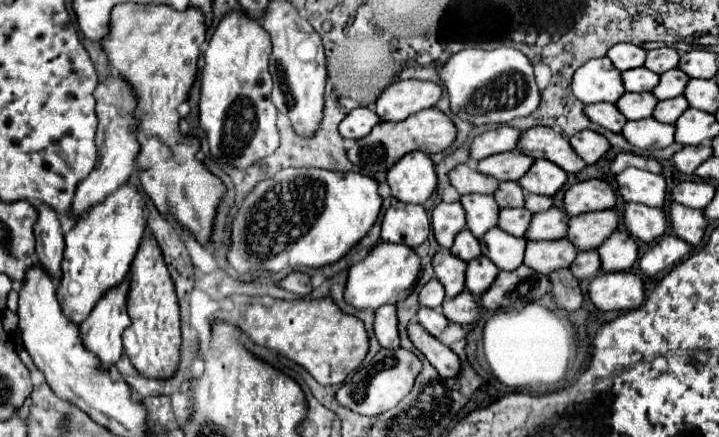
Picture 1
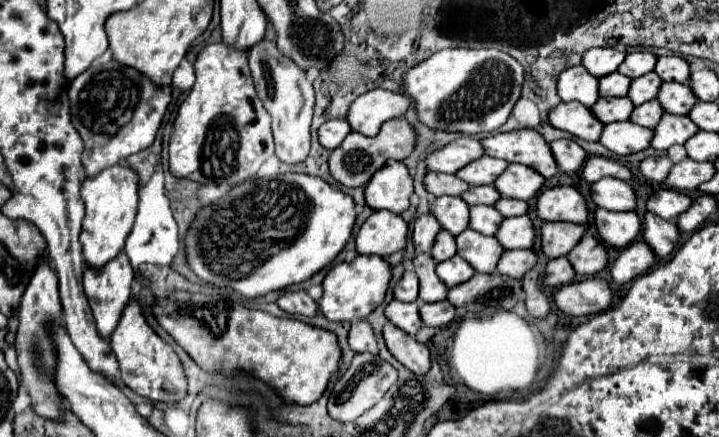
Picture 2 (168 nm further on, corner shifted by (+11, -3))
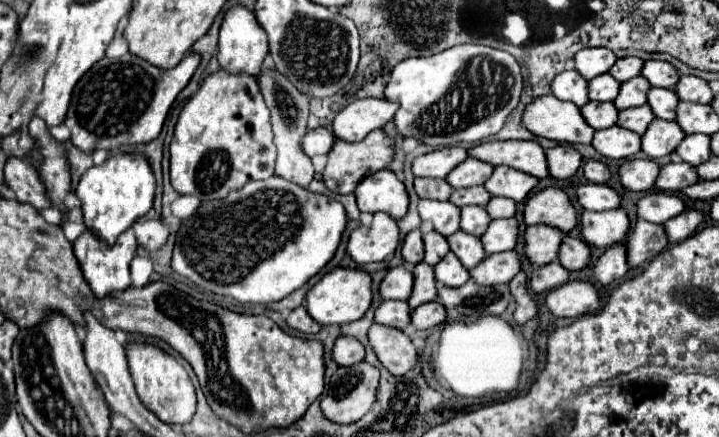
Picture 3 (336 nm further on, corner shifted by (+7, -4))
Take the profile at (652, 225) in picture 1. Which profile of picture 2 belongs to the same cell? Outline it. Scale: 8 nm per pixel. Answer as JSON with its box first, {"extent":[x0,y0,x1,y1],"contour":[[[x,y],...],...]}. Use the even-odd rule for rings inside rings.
{"extent":[595,208,641,248],"contour":[[[599,208],[595,212],[595,226],[601,240],[615,248],[629,246],[641,234],[641,220],[635,212],[611,212]]]}

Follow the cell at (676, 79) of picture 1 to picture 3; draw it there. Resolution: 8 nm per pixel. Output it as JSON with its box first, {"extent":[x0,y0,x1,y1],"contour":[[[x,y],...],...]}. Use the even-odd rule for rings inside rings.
{"extent":[615,77,649,111],"contour":[[[633,77],[619,87],[619,95],[615,97],[615,105],[619,111],[629,107],[645,105],[645,91],[649,91],[649,83],[643,77]]]}

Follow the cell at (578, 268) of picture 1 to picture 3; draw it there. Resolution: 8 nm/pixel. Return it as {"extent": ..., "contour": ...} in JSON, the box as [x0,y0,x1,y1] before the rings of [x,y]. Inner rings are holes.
{"extent":[529,261,569,293],"contour":[[[551,261],[549,265],[545,267],[537,267],[533,273],[531,273],[531,279],[529,279],[529,287],[535,291],[535,293],[543,293],[543,291],[549,291],[557,285],[563,285],[569,277],[569,271],[565,267],[561,267],[557,261]]]}

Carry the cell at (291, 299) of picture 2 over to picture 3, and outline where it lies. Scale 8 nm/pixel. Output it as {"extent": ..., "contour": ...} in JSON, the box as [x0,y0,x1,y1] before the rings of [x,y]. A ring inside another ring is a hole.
{"extent":[287,307,321,333],"contour":[[[297,307],[295,311],[291,311],[287,325],[291,329],[297,329],[301,333],[317,333],[321,329],[321,325],[317,325],[315,321],[311,321],[309,313],[305,313],[305,307]]]}

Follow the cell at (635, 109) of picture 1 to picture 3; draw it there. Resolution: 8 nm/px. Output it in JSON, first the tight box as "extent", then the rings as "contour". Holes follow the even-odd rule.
{"extent":[581,101,617,129],"contour":[[[589,101],[581,107],[581,115],[585,117],[585,121],[593,127],[593,129],[607,129],[613,127],[617,123],[617,107],[613,103],[597,103],[597,101]]]}

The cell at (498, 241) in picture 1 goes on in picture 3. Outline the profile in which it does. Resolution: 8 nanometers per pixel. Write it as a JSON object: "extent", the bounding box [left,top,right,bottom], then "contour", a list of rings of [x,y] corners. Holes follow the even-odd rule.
{"extent":[447,231,485,269],"contour":[[[457,231],[447,237],[447,243],[449,243],[449,249],[461,261],[461,265],[467,269],[473,269],[473,265],[477,265],[477,261],[481,261],[485,257],[485,251],[481,249],[479,237],[473,237],[469,233]]]}

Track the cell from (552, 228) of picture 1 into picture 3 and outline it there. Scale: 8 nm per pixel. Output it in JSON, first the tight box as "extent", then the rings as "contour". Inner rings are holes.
{"extent":[481,219,517,255],"contour":[[[493,219],[487,231],[481,235],[481,243],[487,255],[513,249],[517,243],[517,221],[515,219]]]}

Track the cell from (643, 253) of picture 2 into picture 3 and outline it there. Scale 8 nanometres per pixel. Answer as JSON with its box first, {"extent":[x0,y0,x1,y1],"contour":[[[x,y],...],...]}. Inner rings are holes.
{"extent":[593,245,629,285],"contour":[[[611,245],[593,265],[595,281],[601,285],[615,283],[623,279],[629,271],[629,265],[625,265],[625,253],[621,253],[621,245]]]}

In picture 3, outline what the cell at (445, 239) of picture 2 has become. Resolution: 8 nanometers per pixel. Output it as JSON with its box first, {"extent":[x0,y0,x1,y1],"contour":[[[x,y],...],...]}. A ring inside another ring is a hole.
{"extent":[423,231,449,265],"contour":[[[433,231],[423,235],[423,247],[425,247],[425,259],[423,261],[427,265],[437,265],[437,261],[441,261],[441,257],[449,251],[445,237],[439,233],[433,233]]]}

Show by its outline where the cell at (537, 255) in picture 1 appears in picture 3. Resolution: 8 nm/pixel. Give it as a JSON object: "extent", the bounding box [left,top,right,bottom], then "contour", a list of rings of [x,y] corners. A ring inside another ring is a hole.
{"extent":[469,251,521,285],"contour":[[[503,251],[487,255],[477,267],[469,269],[469,275],[479,285],[497,285],[497,283],[509,283],[519,271],[521,263],[515,251]]]}

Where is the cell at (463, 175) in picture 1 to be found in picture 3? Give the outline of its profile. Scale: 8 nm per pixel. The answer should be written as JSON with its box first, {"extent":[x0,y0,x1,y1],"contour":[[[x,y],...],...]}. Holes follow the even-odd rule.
{"extent":[415,179,451,201],"contour":[[[415,179],[415,193],[421,199],[447,201],[451,195],[451,187],[445,179]]]}

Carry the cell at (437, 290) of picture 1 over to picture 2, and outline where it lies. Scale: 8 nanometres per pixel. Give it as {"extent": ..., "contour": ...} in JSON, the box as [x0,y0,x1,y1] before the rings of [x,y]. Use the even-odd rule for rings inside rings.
{"extent":[395,272,419,302],"contour":[[[405,272],[401,282],[395,286],[395,298],[401,302],[417,302],[419,298],[419,278],[415,272]]]}

